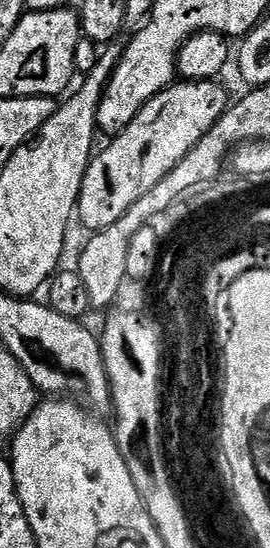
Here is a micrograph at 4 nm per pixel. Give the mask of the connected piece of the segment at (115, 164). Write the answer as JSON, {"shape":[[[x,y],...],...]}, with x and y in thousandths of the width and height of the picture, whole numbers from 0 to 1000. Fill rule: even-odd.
{"shape":[[[804,148],[644,150],[559,184],[544,184],[544,192],[530,192],[485,228],[441,241],[422,252],[433,255],[393,276],[363,274],[348,281],[307,323],[278,387],[293,407],[300,400],[330,425],[389,422],[426,411],[441,396],[456,396],[470,381],[485,381],[485,374],[515,367],[515,359],[530,359],[530,352],[559,352],[559,345],[574,345],[574,338],[589,338],[589,330],[604,330],[604,323],[619,323],[619,316],[633,316],[633,308],[648,308],[648,301],[663,301],[663,294],[678,294],[678,286],[693,286],[693,279],[707,279],[707,272],[722,272],[722,265],[752,257],[752,250],[767,250],[767,243],[796,228],[796,221],[811,221],[841,193],[833,166],[811,153]]]}

